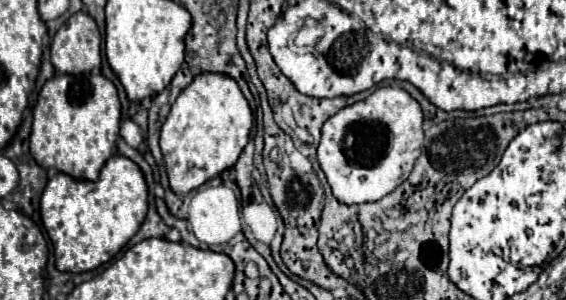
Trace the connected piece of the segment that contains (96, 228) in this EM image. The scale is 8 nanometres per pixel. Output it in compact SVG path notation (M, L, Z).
M114 154L102 168L98 182L76 180L58 172L46 184L40 216L52 240L56 268L62 272L88 272L110 262L138 232L148 210L148 186L138 164Z

